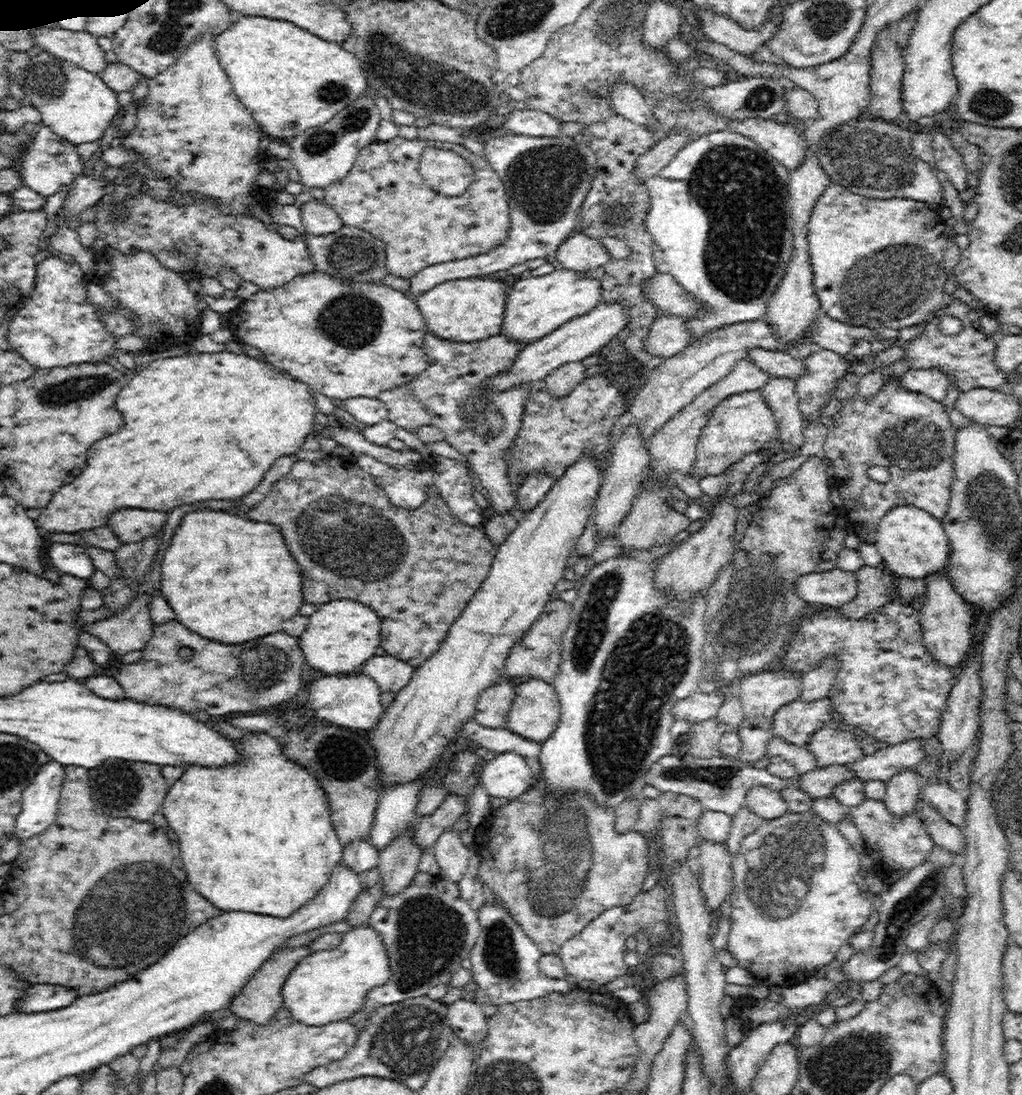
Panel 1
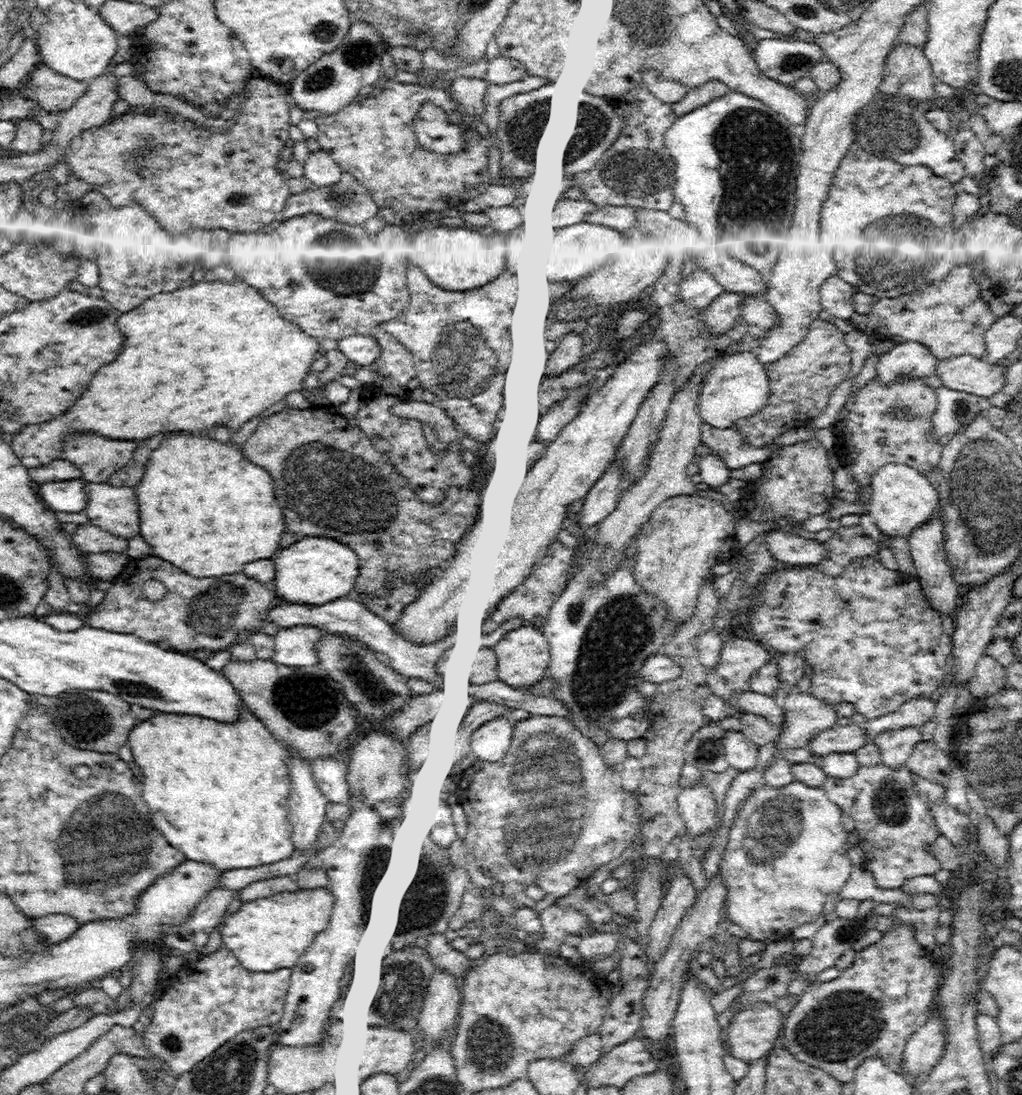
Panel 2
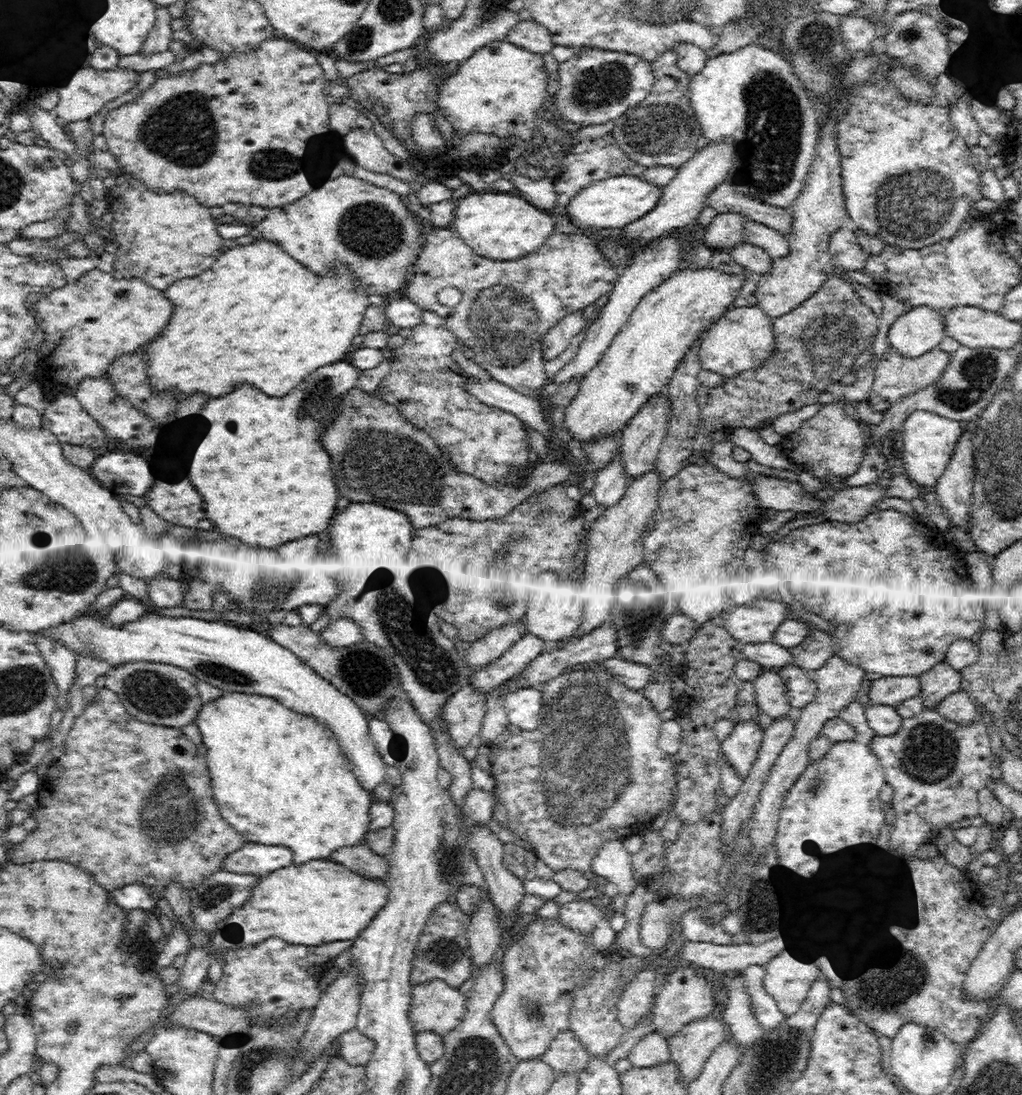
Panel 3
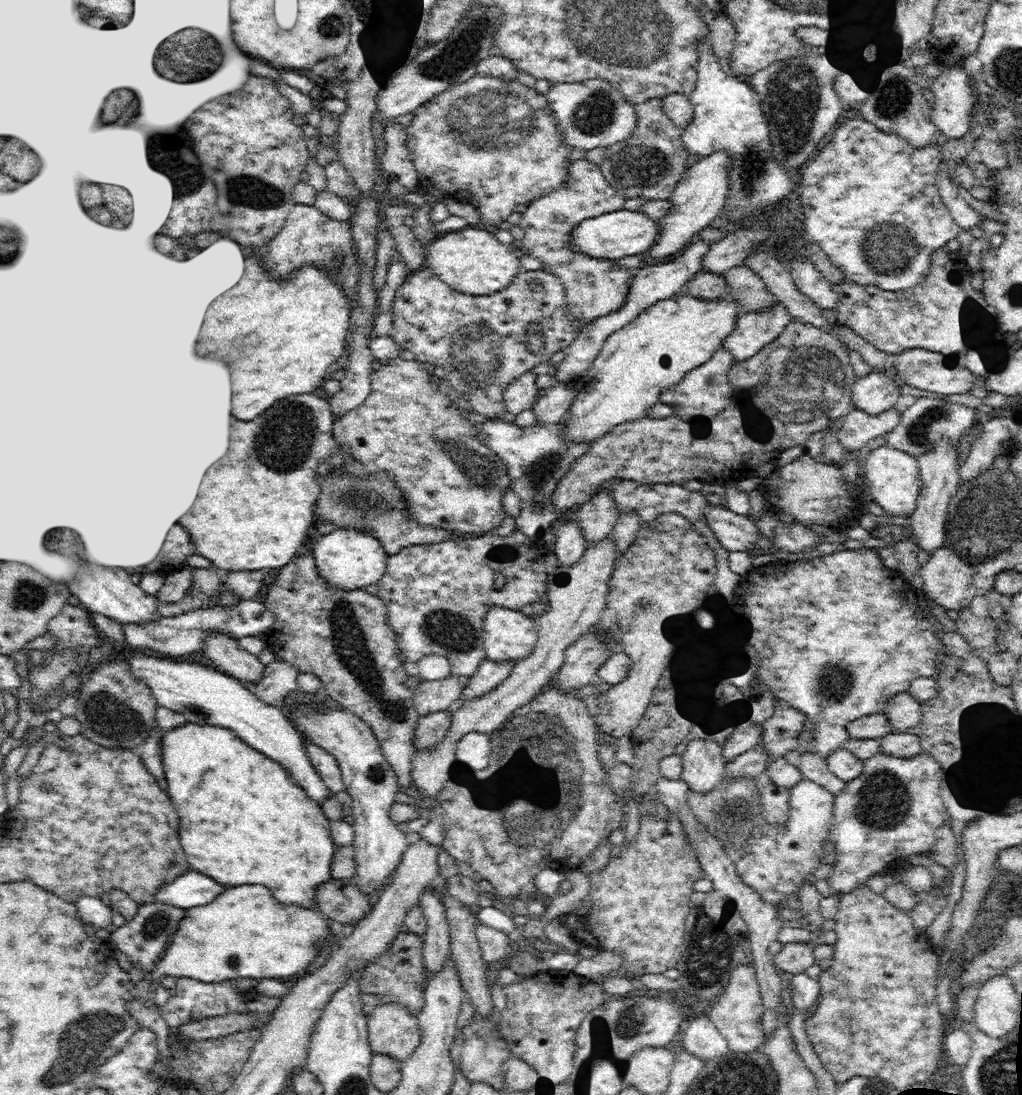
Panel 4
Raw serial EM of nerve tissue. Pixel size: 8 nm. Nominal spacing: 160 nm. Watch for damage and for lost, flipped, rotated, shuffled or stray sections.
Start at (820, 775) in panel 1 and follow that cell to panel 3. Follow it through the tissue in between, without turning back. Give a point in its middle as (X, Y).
(888, 691)

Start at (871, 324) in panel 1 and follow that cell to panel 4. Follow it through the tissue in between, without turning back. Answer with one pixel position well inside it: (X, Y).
(871, 201)

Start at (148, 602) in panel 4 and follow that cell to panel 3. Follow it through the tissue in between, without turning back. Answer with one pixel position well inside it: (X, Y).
(36, 455)

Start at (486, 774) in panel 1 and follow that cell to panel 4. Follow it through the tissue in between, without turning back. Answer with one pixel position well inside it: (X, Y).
(473, 752)

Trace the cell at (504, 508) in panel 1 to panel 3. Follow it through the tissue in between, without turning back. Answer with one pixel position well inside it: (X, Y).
(507, 308)

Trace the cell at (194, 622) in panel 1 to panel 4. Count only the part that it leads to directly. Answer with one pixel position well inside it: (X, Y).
(247, 491)

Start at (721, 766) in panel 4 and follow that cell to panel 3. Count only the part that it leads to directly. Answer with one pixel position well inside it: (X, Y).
(741, 748)

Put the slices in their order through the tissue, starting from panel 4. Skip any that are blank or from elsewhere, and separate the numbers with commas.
4, 3, 2, 1

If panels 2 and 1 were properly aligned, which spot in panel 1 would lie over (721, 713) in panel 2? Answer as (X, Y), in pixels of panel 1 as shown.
(738, 752)

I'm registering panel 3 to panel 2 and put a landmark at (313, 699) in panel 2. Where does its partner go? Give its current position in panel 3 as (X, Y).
(372, 671)

